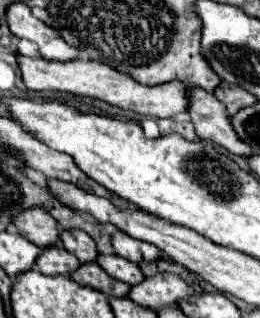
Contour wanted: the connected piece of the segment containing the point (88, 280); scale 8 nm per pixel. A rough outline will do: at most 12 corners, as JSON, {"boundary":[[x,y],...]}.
{"boundary":[[97,262],[69,274],[111,298],[125,298],[129,284],[105,274]]}

